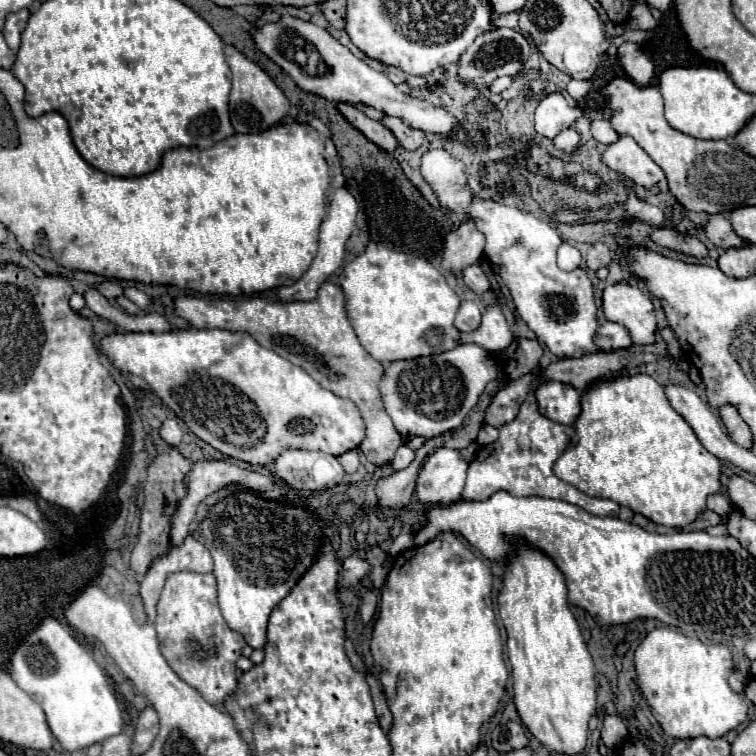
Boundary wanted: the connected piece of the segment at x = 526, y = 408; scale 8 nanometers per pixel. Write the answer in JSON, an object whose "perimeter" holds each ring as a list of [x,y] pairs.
{"perimeter":[[[533,382],[533,390],[527,394],[523,400],[519,414],[515,420],[509,424],[503,424],[499,428],[499,440],[479,448],[475,460],[469,464],[467,470],[467,482],[465,490],[461,494],[463,500],[487,500],[491,494],[505,490],[513,496],[541,496],[541,498],[555,498],[555,500],[565,500],[569,504],[577,504],[585,512],[593,516],[617,516],[619,514],[619,504],[613,500],[603,500],[603,498],[591,498],[577,490],[575,486],[559,480],[553,472],[553,464],[557,458],[565,452],[569,446],[569,440],[575,434],[573,426],[563,426],[551,422],[547,416],[543,416],[537,408],[535,400],[535,388],[539,382]]]}

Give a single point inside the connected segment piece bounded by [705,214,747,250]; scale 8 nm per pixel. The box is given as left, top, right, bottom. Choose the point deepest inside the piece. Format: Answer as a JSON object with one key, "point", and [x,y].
{"point":[718,230]}

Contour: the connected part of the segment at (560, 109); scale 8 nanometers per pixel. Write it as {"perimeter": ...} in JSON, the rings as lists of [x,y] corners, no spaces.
{"perimeter":[[[547,94],[539,100],[539,106],[535,110],[535,130],[545,138],[555,138],[561,130],[569,128],[577,118],[593,111],[609,115],[609,108],[580,109],[576,105],[569,106],[561,94]]]}

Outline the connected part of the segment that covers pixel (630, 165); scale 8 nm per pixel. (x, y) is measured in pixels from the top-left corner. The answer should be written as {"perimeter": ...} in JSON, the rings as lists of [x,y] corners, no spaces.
{"perimeter":[[[625,134],[619,136],[617,142],[607,146],[607,150],[601,154],[601,160],[607,168],[617,172],[619,176],[625,176],[627,180],[645,190],[651,190],[661,180],[665,180],[663,170],[631,136]]]}

